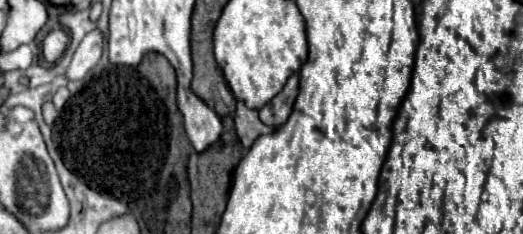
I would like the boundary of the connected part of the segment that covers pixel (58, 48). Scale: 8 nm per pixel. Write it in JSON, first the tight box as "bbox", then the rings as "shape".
{"bbox":[42,29,70,63],"shape":[[[66,29],[52,31],[52,33],[46,37],[46,43],[42,45],[42,55],[44,55],[44,59],[46,59],[48,63],[56,63],[56,61],[64,55],[64,51],[66,51],[66,47],[68,47],[68,41],[70,41],[70,37],[68,37],[68,31],[66,31]]]}

